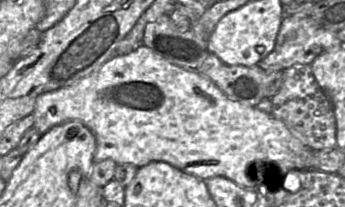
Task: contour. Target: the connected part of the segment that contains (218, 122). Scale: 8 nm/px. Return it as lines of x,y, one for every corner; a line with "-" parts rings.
143,44
131,53
114,55
71,86
40,94
32,115
33,128
41,134
68,121
82,122
96,138
94,162
111,159
118,165
132,164
140,168
150,162
162,161
202,180
223,176
255,191
260,183
240,173
251,164
268,163
268,170
280,166
291,166
291,170
310,170
313,167
313,152
320,151
305,146
273,115
231,99
198,71
174,65

